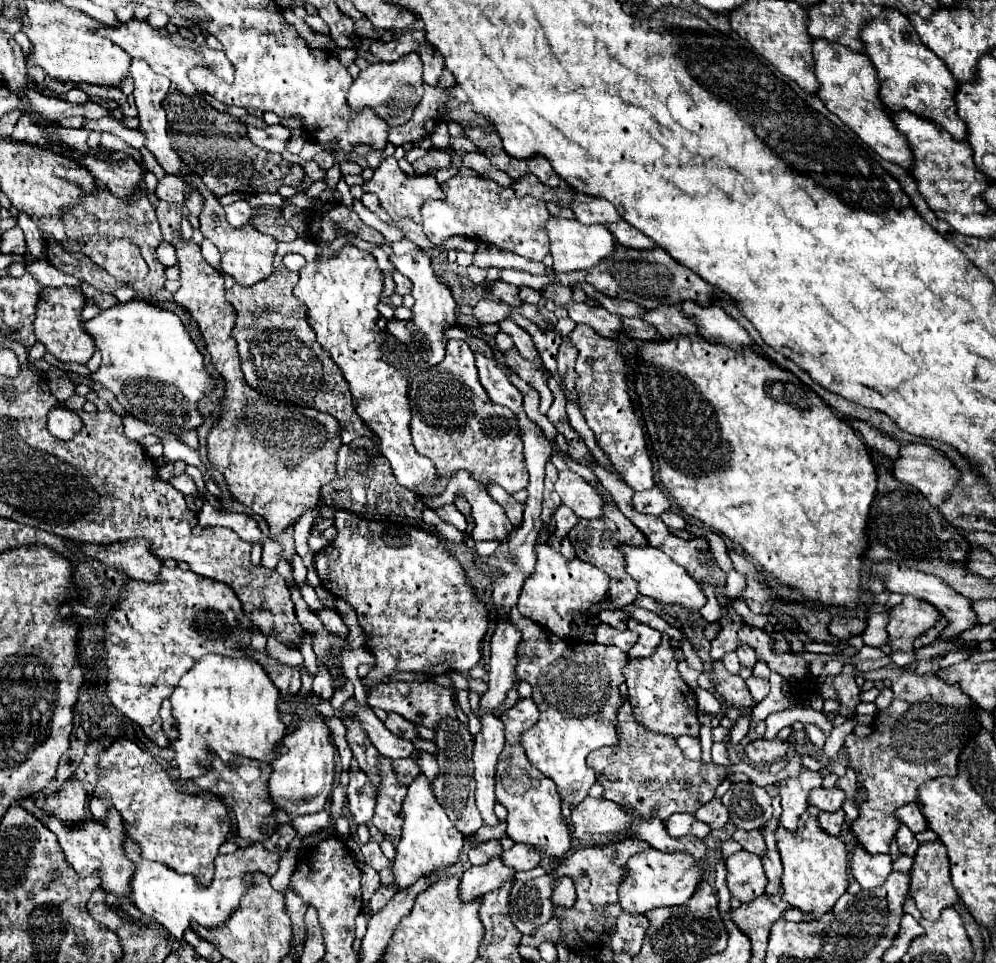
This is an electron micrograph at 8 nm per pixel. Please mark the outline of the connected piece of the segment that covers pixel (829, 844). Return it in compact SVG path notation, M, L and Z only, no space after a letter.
M808 808L802 814L796 834L786 832L784 828L778 828L774 836L776 836L776 848L782 858L782 866L784 866L782 898L792 908L798 908L810 914L808 918L804 918L806 922L818 920L820 916L830 912L830 908L834 908L838 898L848 890L850 870L848 870L848 850L844 842L836 836L826 836L826 832L818 828L816 808Z

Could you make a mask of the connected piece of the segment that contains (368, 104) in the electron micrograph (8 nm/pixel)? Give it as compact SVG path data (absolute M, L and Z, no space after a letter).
M414 52L410 56L402 56L402 60L398 60L398 64L370 64L366 70L362 70L360 76L354 80L354 84L348 90L346 104L356 114L360 114L364 108L370 108L386 124L400 126L400 124L406 124L414 112L412 108L398 108L400 94L404 92L404 98L410 96L410 102L414 100L414 104L416 104L422 98L422 88L424 88L422 60Z

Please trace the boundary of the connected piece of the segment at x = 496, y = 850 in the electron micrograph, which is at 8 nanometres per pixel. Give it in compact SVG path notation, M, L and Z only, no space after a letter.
M490 840L490 842L484 842L476 848L472 848L468 852L468 858L470 858L470 864L472 866L478 866L478 864L486 864L488 860L496 858L496 856L502 856L502 846L500 846L500 840Z

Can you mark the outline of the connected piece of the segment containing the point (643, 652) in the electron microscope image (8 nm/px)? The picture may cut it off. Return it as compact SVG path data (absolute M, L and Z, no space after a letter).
M634 618L628 620L628 628L638 632L638 642L628 650L628 656L650 656L658 648L660 632L652 630L648 624L642 624Z

